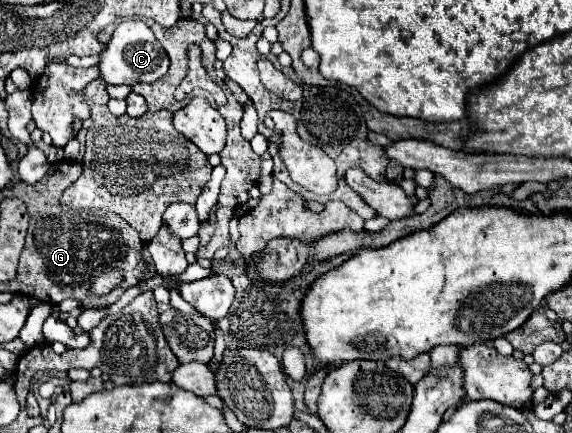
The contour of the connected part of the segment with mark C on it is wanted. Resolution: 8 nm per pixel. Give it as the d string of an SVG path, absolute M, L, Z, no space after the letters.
M126 19L118 25L112 41L106 45L106 51L100 55L100 73L108 85L130 85L136 83L154 83L168 73L168 55L164 47L156 41L154 33L142 23Z

